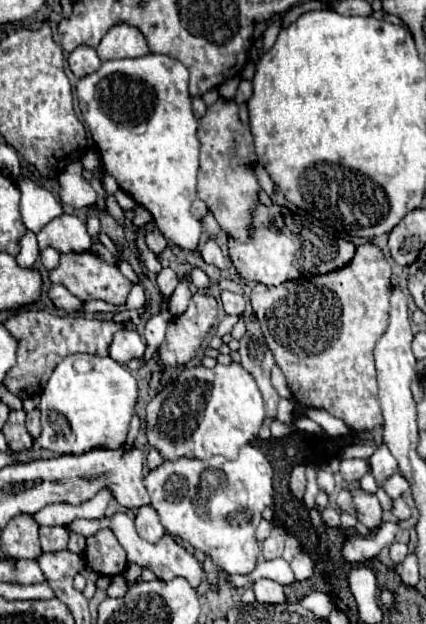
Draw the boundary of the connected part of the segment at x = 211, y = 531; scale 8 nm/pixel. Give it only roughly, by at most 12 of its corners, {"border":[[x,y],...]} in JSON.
{"border":[[186,456],[148,470],[172,536],[226,574],[250,574],[274,470]]}

